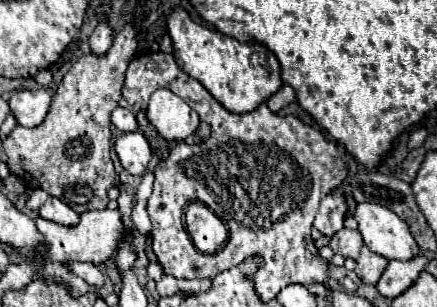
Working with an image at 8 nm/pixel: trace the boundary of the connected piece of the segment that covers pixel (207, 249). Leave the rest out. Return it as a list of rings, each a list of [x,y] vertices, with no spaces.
[[[189,202],[185,206],[185,226],[193,244],[203,254],[215,254],[227,242],[227,224],[203,202]]]

